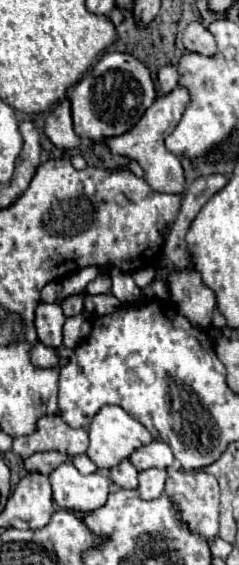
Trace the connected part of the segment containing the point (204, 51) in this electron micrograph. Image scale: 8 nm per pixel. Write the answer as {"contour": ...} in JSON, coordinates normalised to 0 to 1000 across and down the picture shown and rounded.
{"contour":[[[803,39],[770,53],[770,81],[787,92],[820,92],[845,99],[895,99],[904,96],[904,71],[895,64],[828,39]]]}

